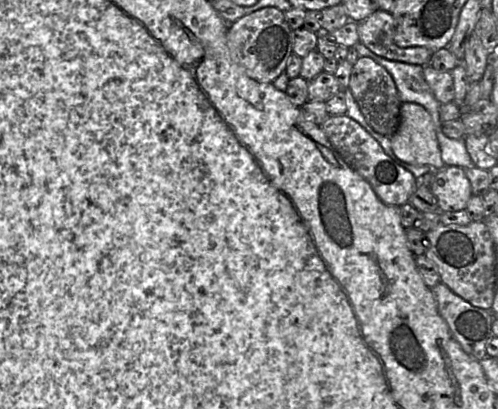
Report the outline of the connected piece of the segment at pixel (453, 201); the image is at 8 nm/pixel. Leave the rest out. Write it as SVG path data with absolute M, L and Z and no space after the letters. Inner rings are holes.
M446 166L435 171L430 190L438 200L439 211L464 210L473 195L466 170L458 166Z

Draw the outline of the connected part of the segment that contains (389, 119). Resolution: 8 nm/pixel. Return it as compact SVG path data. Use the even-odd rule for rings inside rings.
M359 57L352 67L348 85L367 123L379 134L391 137L400 121L401 100L392 76L369 57Z

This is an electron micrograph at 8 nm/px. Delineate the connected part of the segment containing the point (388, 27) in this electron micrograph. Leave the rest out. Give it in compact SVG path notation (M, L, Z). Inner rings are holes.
M379 9L358 23L359 42L376 55L391 61L430 65L433 52L422 46L402 48L395 44L395 21L391 13Z

